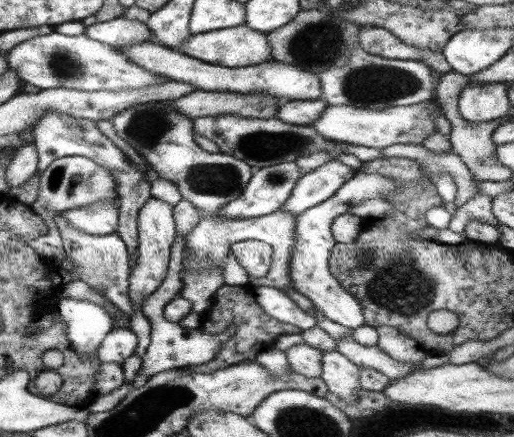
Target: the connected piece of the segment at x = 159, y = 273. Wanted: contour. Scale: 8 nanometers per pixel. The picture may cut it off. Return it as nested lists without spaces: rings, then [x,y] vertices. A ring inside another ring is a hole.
[[[152,197],[146,201],[146,204],[138,212],[138,249],[136,249],[136,254],[138,255],[136,255],[136,265],[130,271],[129,286],[129,300],[133,305],[133,314],[129,318],[134,323],[137,338],[139,339],[134,354],[141,359],[151,344],[151,325],[147,316],[143,314],[143,301],[147,297],[150,297],[153,292],[156,292],[156,289],[166,278],[169,267],[168,261],[171,257],[171,248],[177,232],[173,216],[174,212],[171,204]]]

